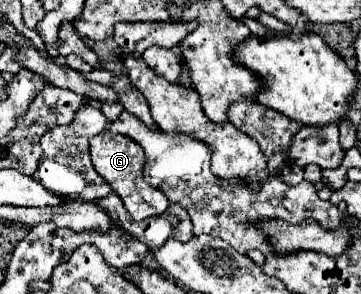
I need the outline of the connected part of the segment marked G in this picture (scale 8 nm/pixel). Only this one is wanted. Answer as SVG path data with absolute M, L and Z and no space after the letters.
M105 129L103 133L91 137L89 141L89 155L93 161L95 171L111 185L111 189L121 197L125 209L129 211L129 215L135 221L143 221L147 217L157 217L163 215L169 207L167 197L163 195L163 191L151 187L145 179L143 179L143 167L145 167L145 153L143 147L139 143L135 143L131 137L127 135L113 135L109 129Z

